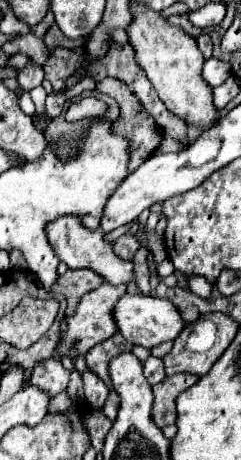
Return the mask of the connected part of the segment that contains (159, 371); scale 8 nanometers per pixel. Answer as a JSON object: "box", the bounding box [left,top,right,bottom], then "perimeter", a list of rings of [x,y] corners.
{"box":[144,355,166,385],"perimeter":[[[150,355],[150,357],[146,359],[146,363],[144,363],[144,375],[146,375],[146,379],[148,379],[148,383],[150,383],[150,385],[160,383],[160,381],[166,377],[162,359],[158,359],[158,357],[152,357],[152,355]]]}

